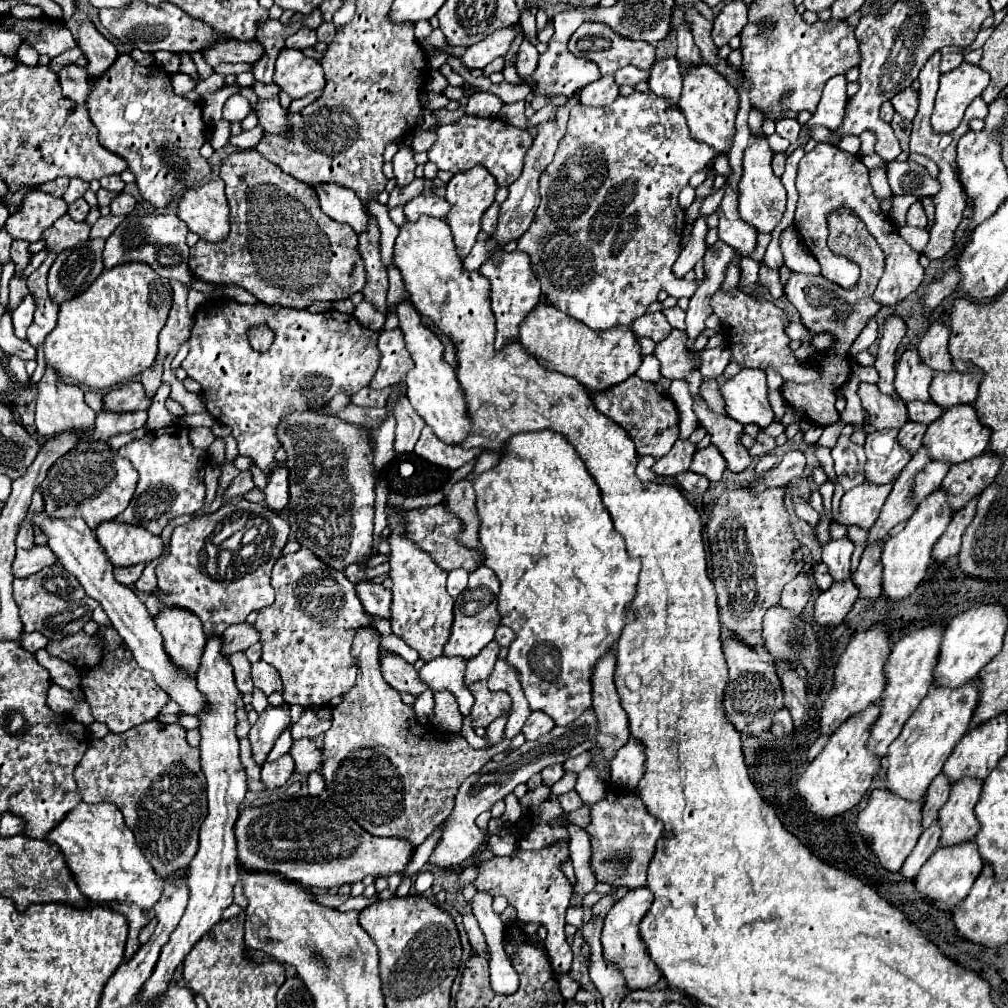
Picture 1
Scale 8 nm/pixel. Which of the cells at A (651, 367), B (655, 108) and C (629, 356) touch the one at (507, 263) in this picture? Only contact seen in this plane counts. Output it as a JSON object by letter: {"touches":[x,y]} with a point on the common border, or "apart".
{"A":"apart","B":{"touches":[532,271]},"C":{"touches":[524,319]}}

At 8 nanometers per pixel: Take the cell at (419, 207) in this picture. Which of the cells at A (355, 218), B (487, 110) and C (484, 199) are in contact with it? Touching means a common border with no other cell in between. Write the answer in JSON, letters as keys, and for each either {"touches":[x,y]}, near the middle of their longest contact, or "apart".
{"A":"apart","B":"apart","C":{"touches":[449,206]}}

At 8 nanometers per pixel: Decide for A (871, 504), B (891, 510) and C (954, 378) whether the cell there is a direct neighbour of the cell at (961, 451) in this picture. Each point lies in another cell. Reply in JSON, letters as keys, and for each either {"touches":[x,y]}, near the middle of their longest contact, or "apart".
{"A":"apart","B":{"touches":[927,451]},"C":{"touches":[958,405]}}

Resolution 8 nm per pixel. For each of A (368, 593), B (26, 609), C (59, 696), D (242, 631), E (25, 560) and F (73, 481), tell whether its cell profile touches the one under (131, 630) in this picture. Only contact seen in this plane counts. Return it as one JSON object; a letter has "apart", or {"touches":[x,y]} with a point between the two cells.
{"A":"apart","B":{"touches":[79,582]},"C":"apart","D":"apart","E":{"touches":[53,552]},"F":{"touches":[70,517]}}

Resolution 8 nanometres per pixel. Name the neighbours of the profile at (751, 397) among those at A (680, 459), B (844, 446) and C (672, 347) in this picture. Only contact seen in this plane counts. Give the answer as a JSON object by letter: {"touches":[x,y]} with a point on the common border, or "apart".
{"A":"apart","B":"apart","C":"apart"}

